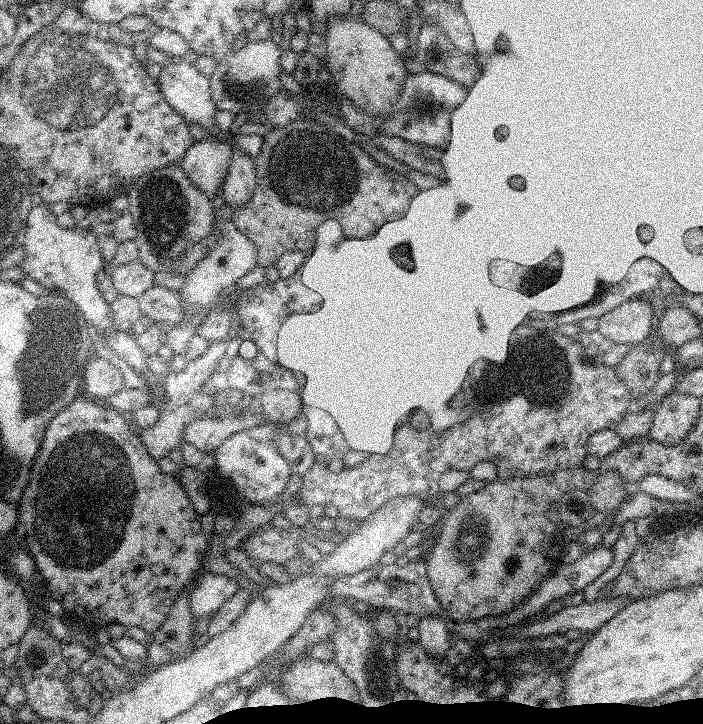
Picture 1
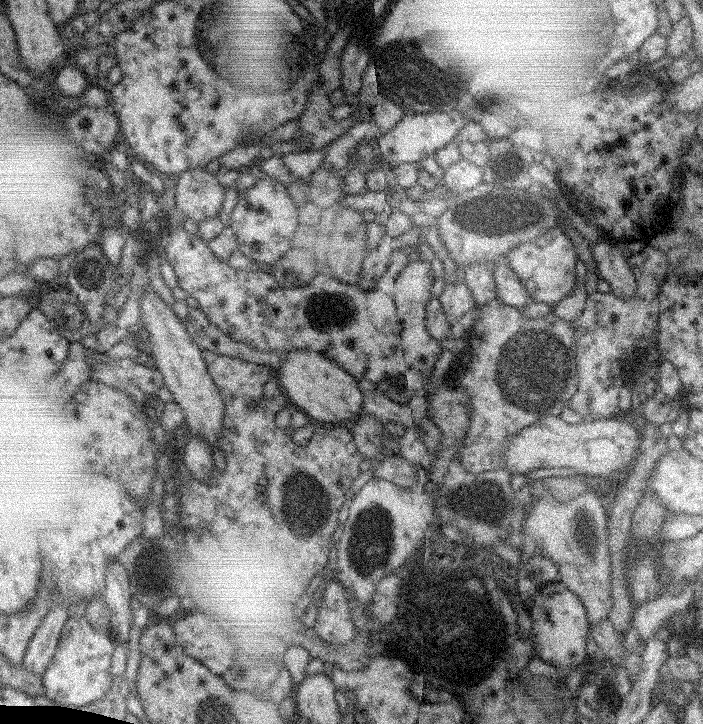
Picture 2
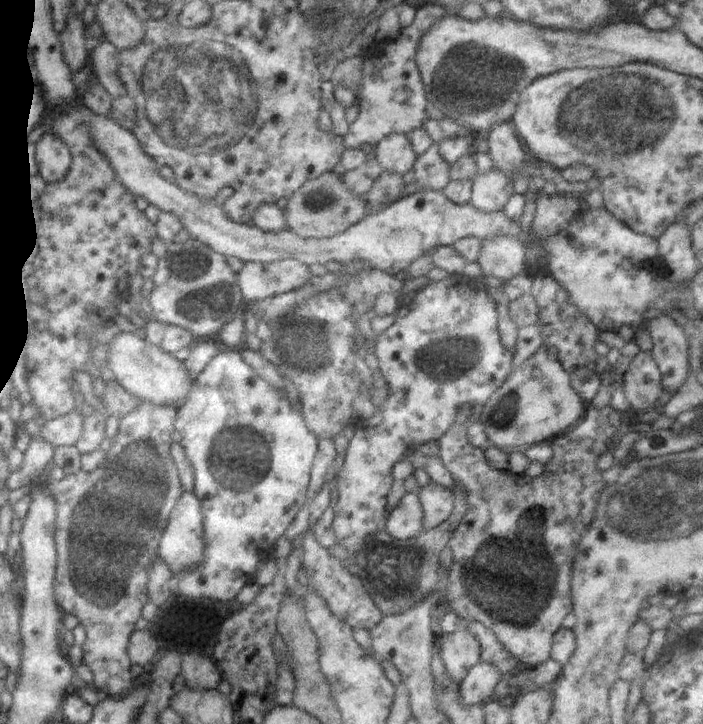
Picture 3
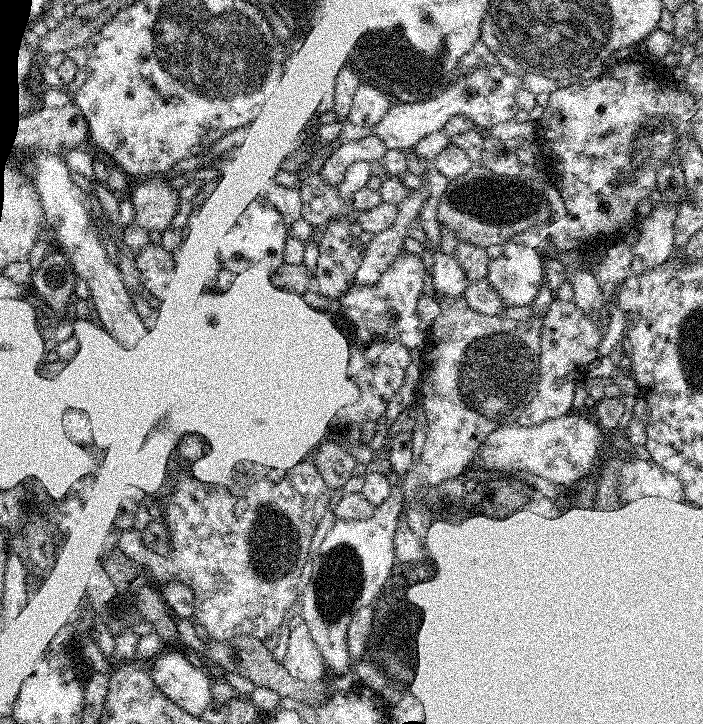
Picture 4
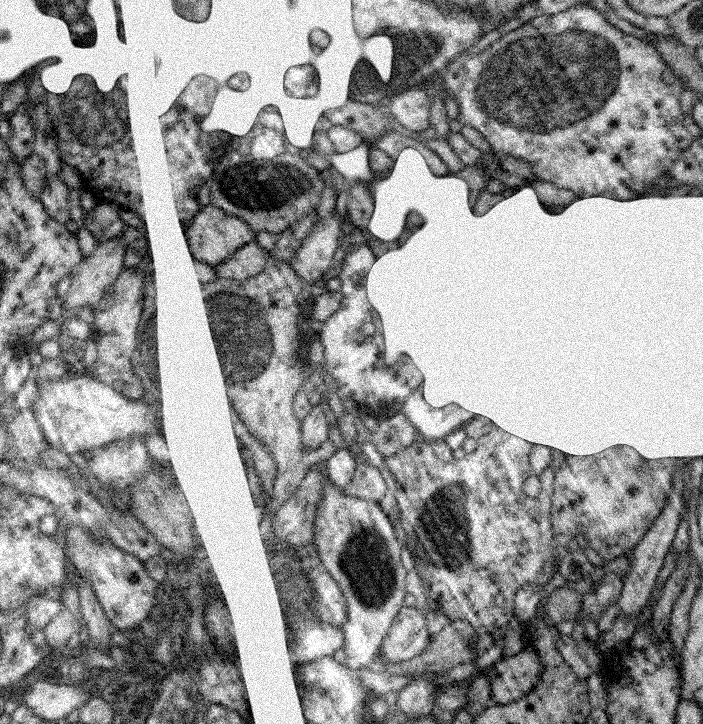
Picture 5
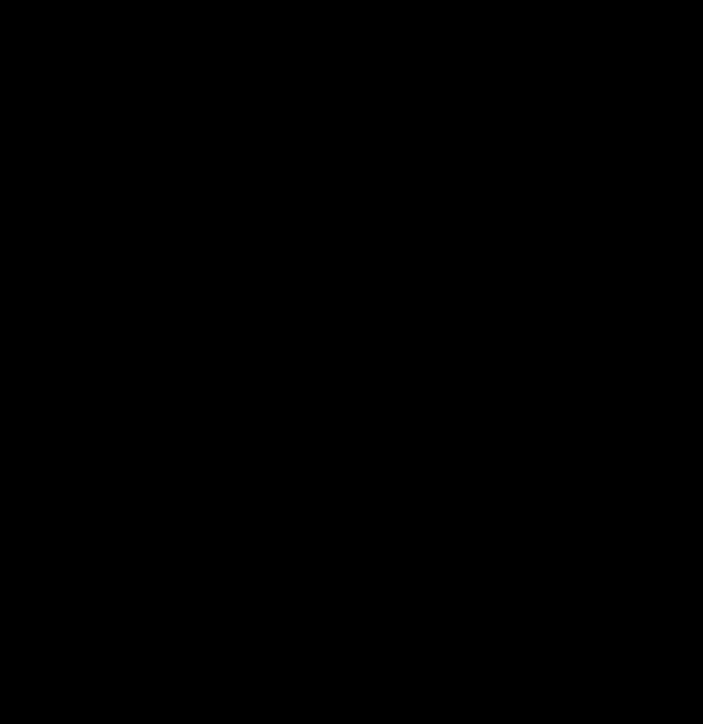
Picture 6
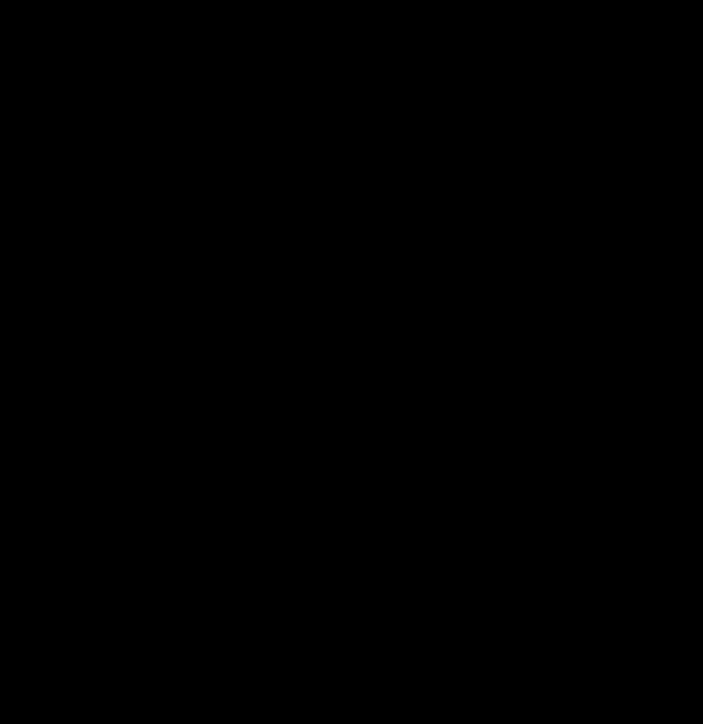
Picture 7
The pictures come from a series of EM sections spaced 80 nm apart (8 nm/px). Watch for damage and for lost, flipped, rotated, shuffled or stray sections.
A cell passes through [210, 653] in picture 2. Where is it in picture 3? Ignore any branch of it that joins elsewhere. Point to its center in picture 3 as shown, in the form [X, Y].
[530, 711]

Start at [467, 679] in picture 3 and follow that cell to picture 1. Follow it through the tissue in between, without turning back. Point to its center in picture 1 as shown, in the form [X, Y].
[678, 326]

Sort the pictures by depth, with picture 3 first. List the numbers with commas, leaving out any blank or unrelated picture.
3, 1, 5, 4, 2

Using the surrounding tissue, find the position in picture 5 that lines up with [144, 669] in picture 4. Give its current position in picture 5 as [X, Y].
[556, 667]

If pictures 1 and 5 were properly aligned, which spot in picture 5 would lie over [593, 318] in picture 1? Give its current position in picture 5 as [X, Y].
[403, 603]

